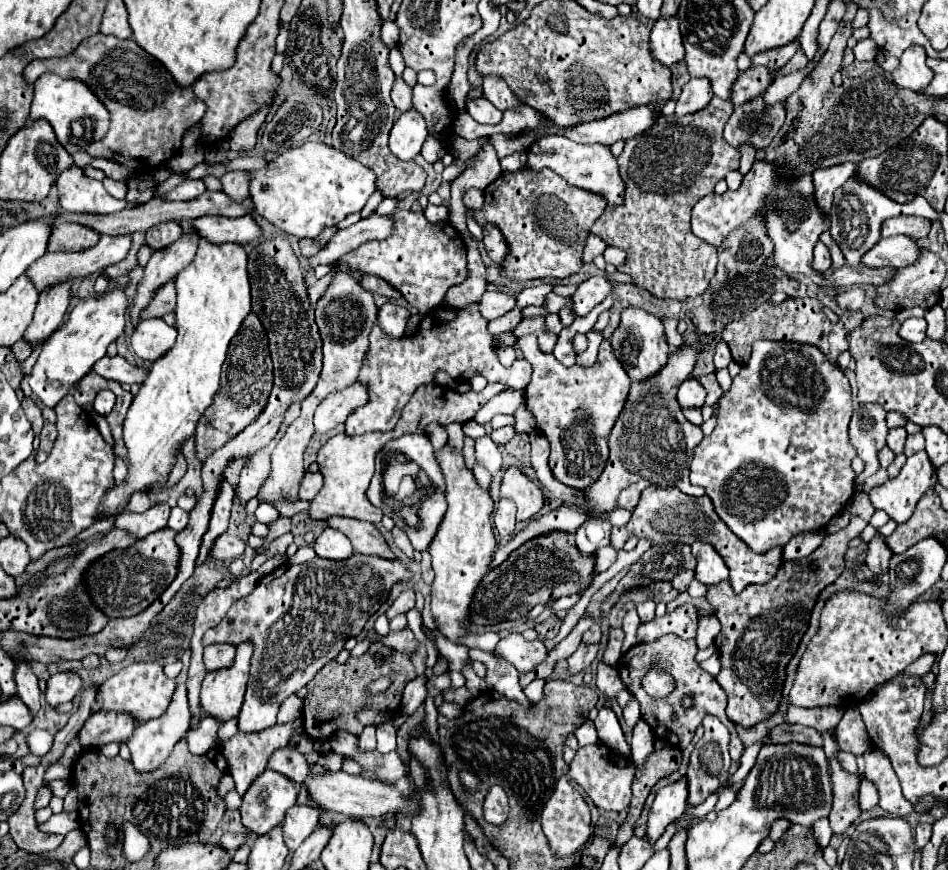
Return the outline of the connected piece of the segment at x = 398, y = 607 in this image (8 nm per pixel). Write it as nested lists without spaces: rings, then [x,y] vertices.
[[[402,590],[402,594],[394,600],[394,604],[386,610],[388,618],[394,618],[396,614],[404,614],[410,608],[414,608],[414,592],[412,590]]]

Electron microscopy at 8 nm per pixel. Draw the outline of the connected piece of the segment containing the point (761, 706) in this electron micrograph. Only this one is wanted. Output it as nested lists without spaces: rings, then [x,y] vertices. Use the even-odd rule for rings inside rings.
[[[852,516],[846,528],[826,536],[822,546],[808,558],[784,562],[776,576],[766,584],[750,584],[740,594],[728,586],[728,580],[708,588],[706,600],[716,610],[716,618],[722,624],[720,634],[714,640],[714,646],[722,656],[722,670],[716,680],[728,696],[726,714],[732,722],[748,728],[778,710],[786,676],[784,668],[808,628],[814,602],[822,588],[840,576],[844,570],[848,542],[864,528],[866,522],[860,516]]]

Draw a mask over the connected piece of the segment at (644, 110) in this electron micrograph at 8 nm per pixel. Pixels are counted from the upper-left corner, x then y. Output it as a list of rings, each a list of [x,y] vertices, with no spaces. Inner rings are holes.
[[[638,106],[638,108],[628,108],[626,112],[612,114],[602,120],[592,120],[586,124],[578,124],[576,128],[568,130],[564,136],[572,138],[574,142],[584,142],[584,144],[614,144],[616,140],[628,140],[646,128],[650,128],[660,112],[652,110],[650,106]]]

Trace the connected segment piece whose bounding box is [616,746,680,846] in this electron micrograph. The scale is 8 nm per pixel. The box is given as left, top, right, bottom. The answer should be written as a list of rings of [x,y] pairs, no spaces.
[[[664,746],[660,752],[654,752],[648,758],[648,764],[644,768],[636,768],[636,778],[634,778],[634,796],[632,796],[632,804],[628,810],[628,818],[626,822],[620,826],[618,838],[616,838],[616,846],[622,846],[626,840],[630,840],[630,836],[634,834],[634,824],[640,818],[640,812],[644,808],[644,802],[650,794],[650,788],[662,778],[672,774],[676,768],[680,766],[680,750],[678,748],[670,748]]]

